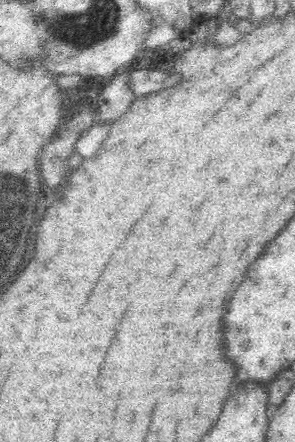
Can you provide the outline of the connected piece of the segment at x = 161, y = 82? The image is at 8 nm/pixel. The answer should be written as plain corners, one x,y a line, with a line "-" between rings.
144,68
134,70
130,75
130,88
137,98
154,94
167,87
174,86
180,81
180,74
171,73
170,70

